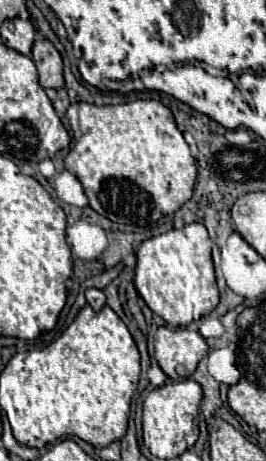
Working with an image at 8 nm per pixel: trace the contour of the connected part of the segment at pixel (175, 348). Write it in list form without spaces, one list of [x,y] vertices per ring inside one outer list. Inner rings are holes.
[[[159,327],[155,333],[155,359],[173,381],[191,377],[207,351],[207,341],[197,331]]]

